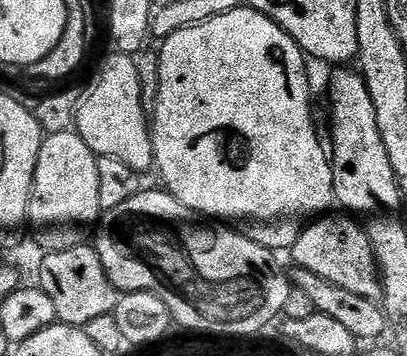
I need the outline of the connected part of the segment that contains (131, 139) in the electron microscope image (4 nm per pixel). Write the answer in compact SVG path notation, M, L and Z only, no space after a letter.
M112 54L101 64L93 85L82 95L75 131L95 155L119 158L131 170L145 174L154 167L151 120L143 110L139 72L132 55Z

